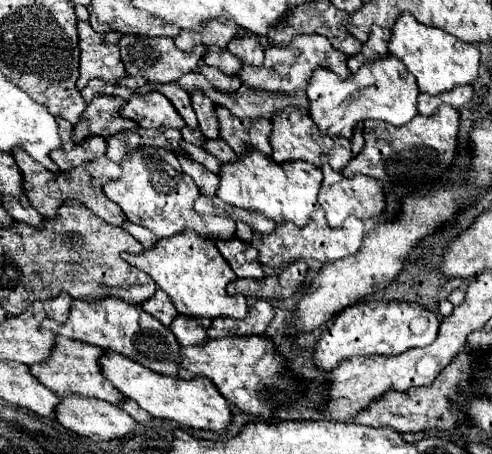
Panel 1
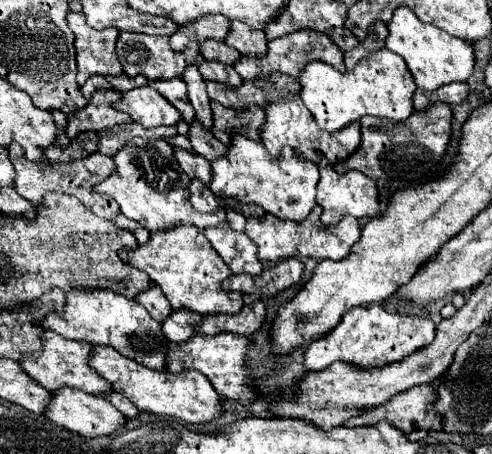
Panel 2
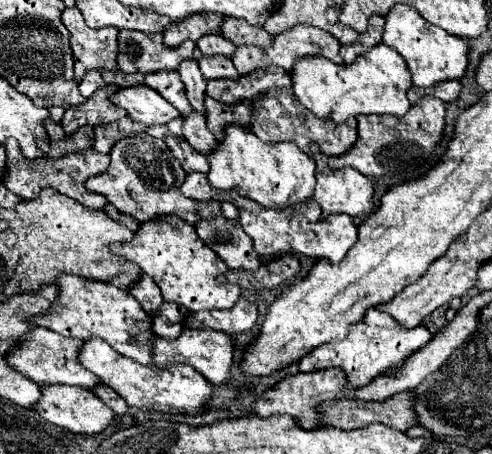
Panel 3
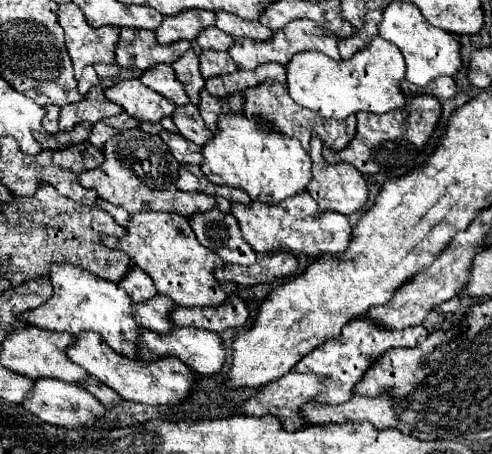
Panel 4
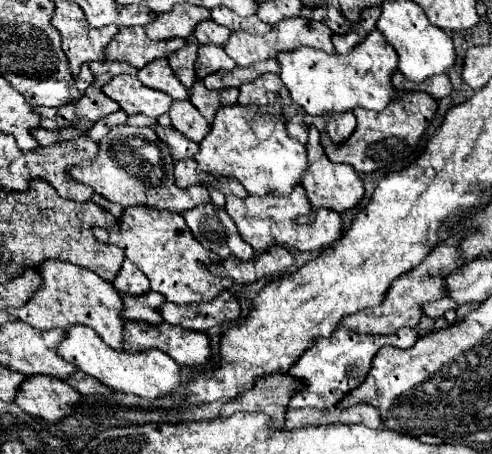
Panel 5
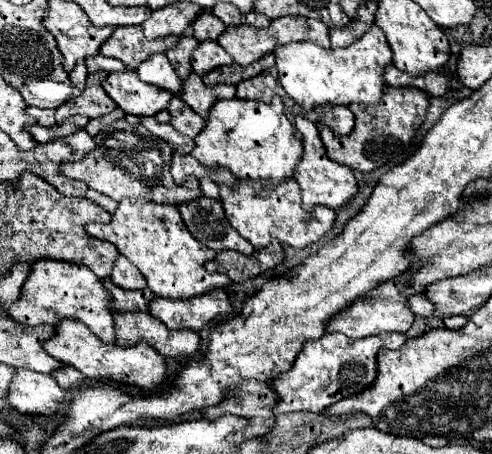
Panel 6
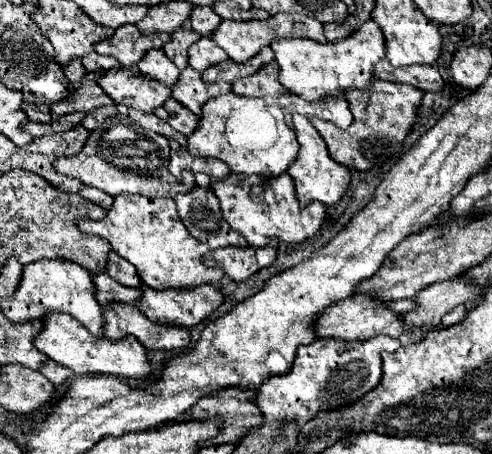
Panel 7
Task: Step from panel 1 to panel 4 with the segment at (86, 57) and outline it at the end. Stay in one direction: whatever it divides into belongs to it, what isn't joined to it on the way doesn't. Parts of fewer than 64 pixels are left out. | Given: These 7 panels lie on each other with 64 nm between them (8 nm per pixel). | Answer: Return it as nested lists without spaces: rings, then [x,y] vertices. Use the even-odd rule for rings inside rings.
[[[60,4],[58,20],[66,32],[66,48],[74,64],[76,80],[80,80],[86,66],[114,64],[120,28],[92,28],[76,4]]]

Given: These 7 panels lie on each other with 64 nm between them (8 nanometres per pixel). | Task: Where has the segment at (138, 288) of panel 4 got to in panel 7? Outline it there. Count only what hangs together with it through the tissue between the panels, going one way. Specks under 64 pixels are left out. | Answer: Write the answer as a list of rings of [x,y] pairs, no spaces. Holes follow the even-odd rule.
[[[110,252],[106,272],[110,274],[112,280],[116,280],[122,286],[132,286],[132,288],[142,286],[142,280],[140,280],[136,268],[132,264],[128,264],[128,260],[124,260],[122,256],[116,256],[116,252]]]

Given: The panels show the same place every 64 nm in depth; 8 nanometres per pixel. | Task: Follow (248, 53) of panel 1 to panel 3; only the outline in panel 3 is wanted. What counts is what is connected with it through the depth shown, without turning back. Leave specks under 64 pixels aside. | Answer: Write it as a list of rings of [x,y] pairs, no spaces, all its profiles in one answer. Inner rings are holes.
[[[224,18],[222,36],[234,46],[258,46],[262,50],[268,48],[274,40],[262,26],[252,26],[246,20],[236,18]]]

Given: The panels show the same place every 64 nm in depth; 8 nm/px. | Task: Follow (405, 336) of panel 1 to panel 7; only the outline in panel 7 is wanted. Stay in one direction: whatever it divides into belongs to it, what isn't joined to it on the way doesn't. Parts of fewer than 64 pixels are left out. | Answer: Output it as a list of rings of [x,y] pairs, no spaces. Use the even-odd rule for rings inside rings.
[[[376,336],[376,338],[364,340],[364,342],[344,342],[344,340],[318,338],[316,342],[298,348],[296,360],[294,360],[288,374],[272,376],[256,390],[258,392],[256,402],[268,420],[284,420],[284,418],[292,420],[292,418],[296,418],[298,424],[302,426],[318,414],[318,406],[346,406],[346,404],[352,404],[354,400],[358,400],[360,396],[364,396],[366,392],[370,392],[372,388],[376,388],[376,384],[380,382],[380,352],[384,352],[384,350],[392,352],[398,348],[400,348],[400,342],[396,338],[390,338],[390,336]]]

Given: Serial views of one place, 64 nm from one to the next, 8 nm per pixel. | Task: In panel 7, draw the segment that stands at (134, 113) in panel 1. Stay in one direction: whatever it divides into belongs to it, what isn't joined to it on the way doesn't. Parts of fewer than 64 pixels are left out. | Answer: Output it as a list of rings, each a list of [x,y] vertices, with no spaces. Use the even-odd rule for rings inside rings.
[[[112,68],[98,84],[116,104],[124,104],[144,114],[152,114],[172,96],[168,86],[156,84],[156,80],[144,80],[138,68]]]

